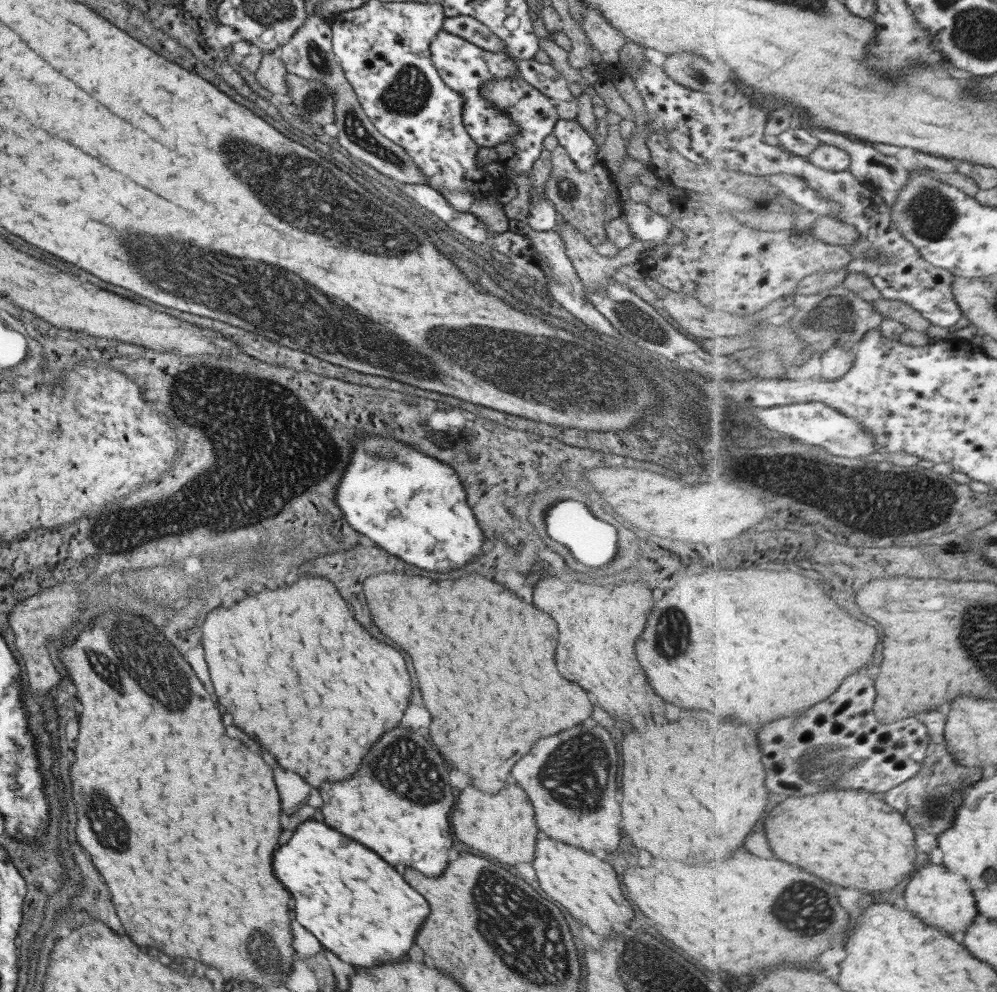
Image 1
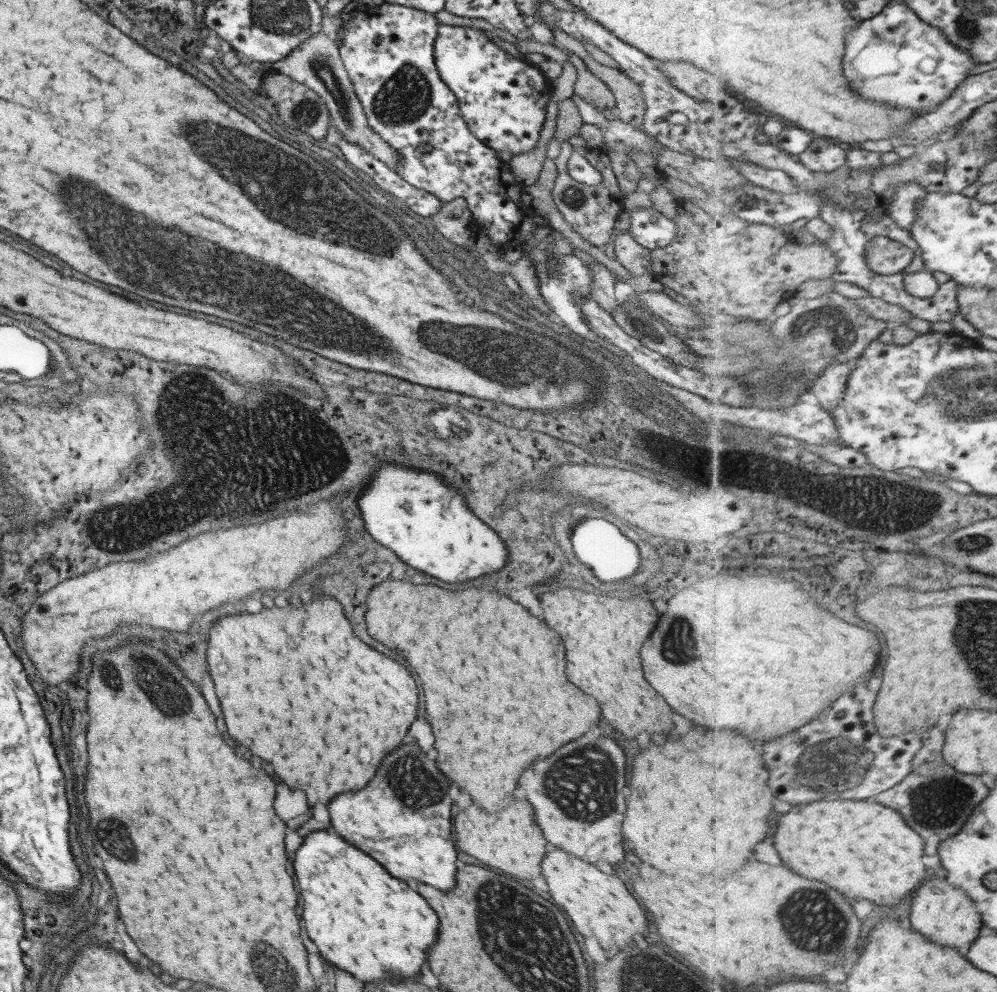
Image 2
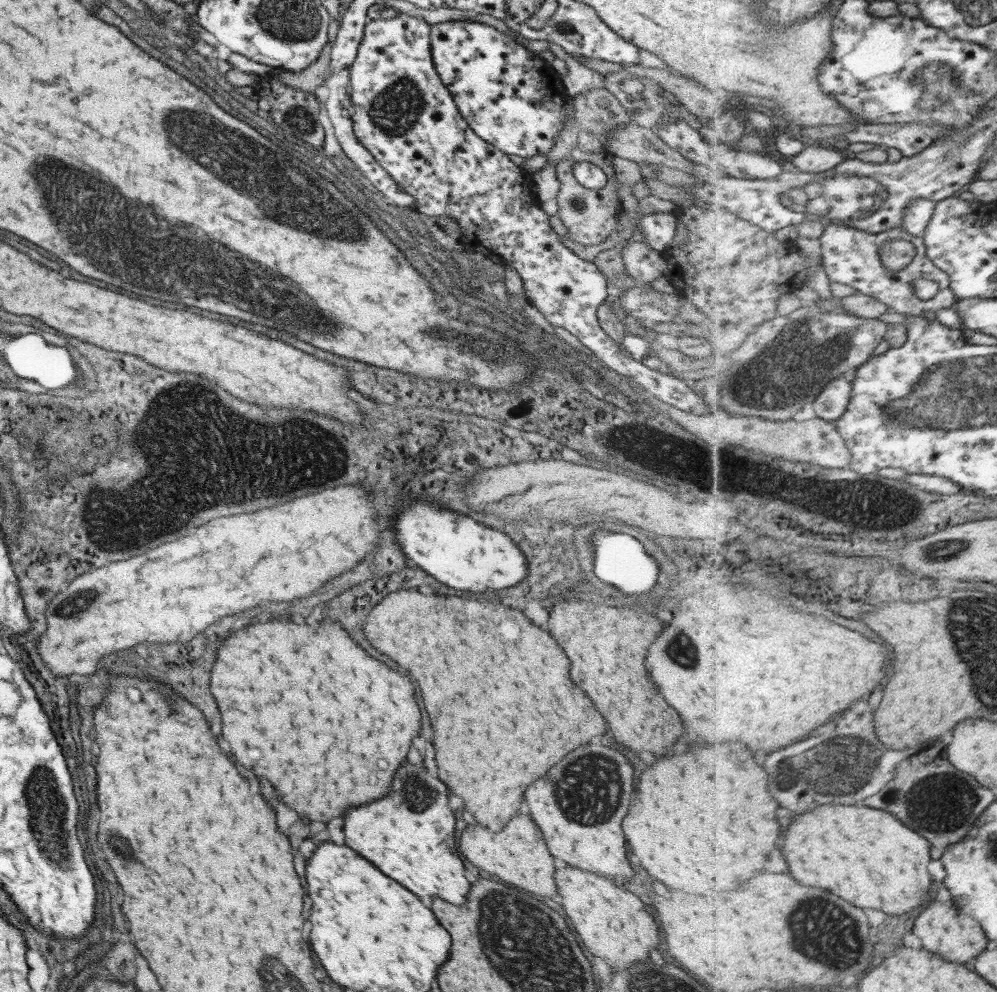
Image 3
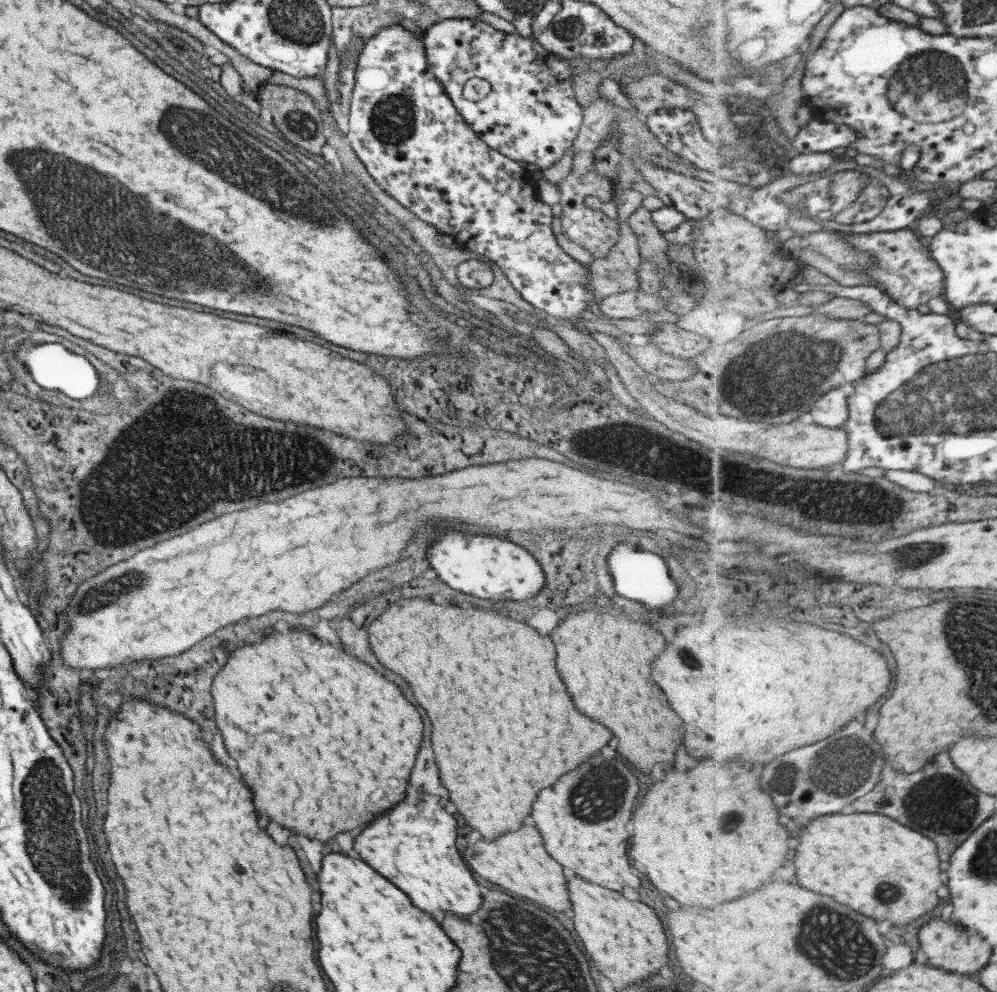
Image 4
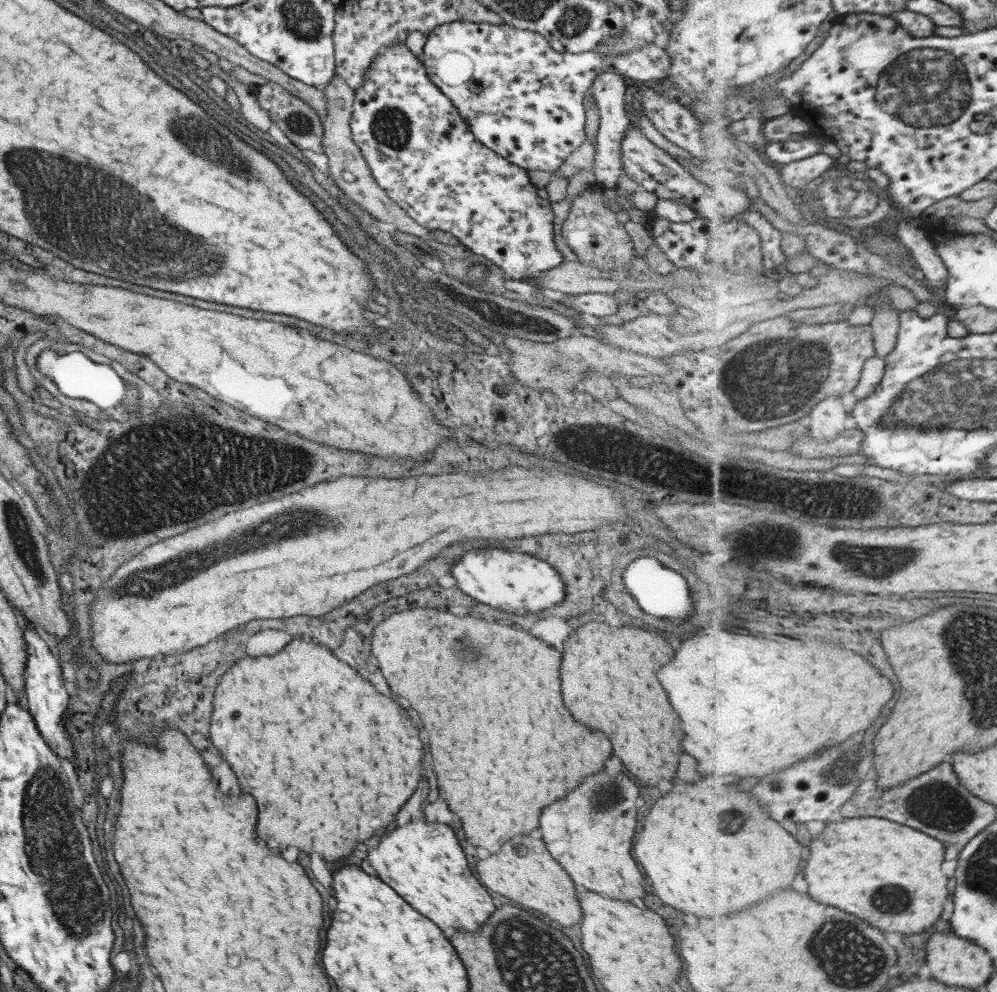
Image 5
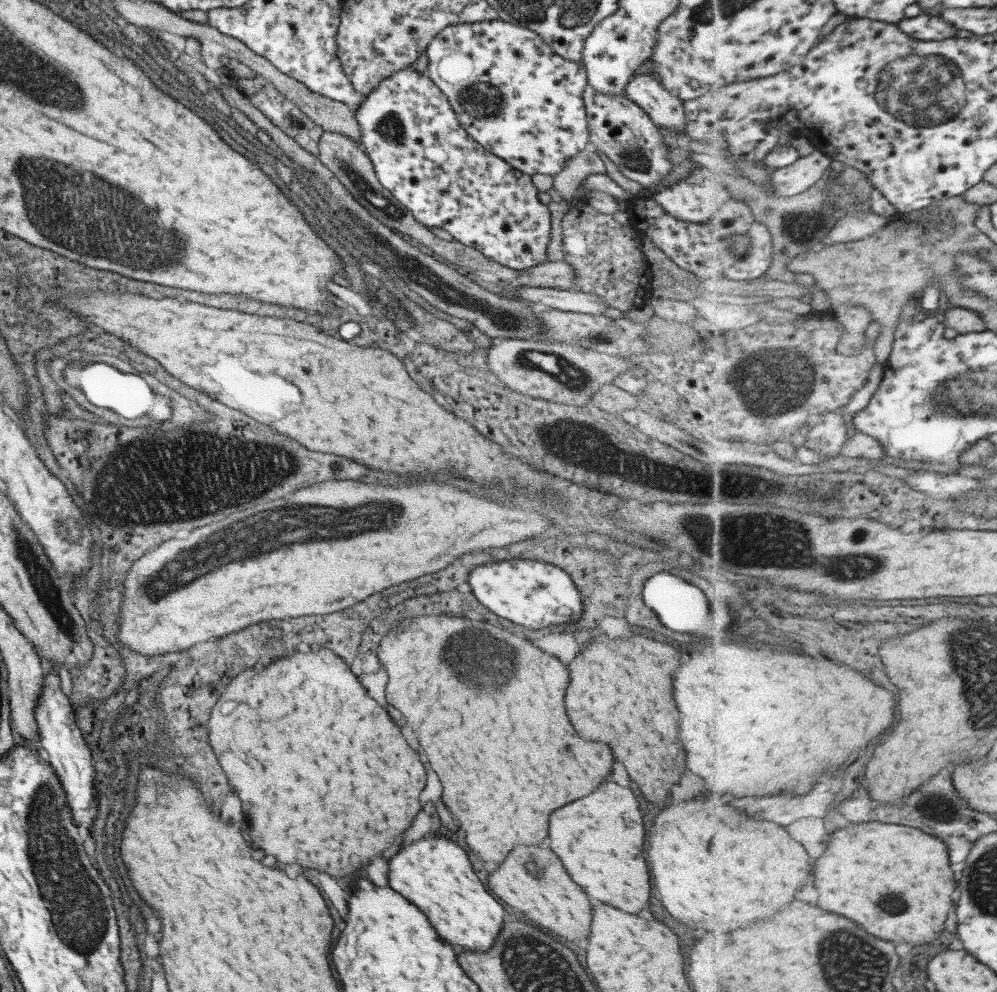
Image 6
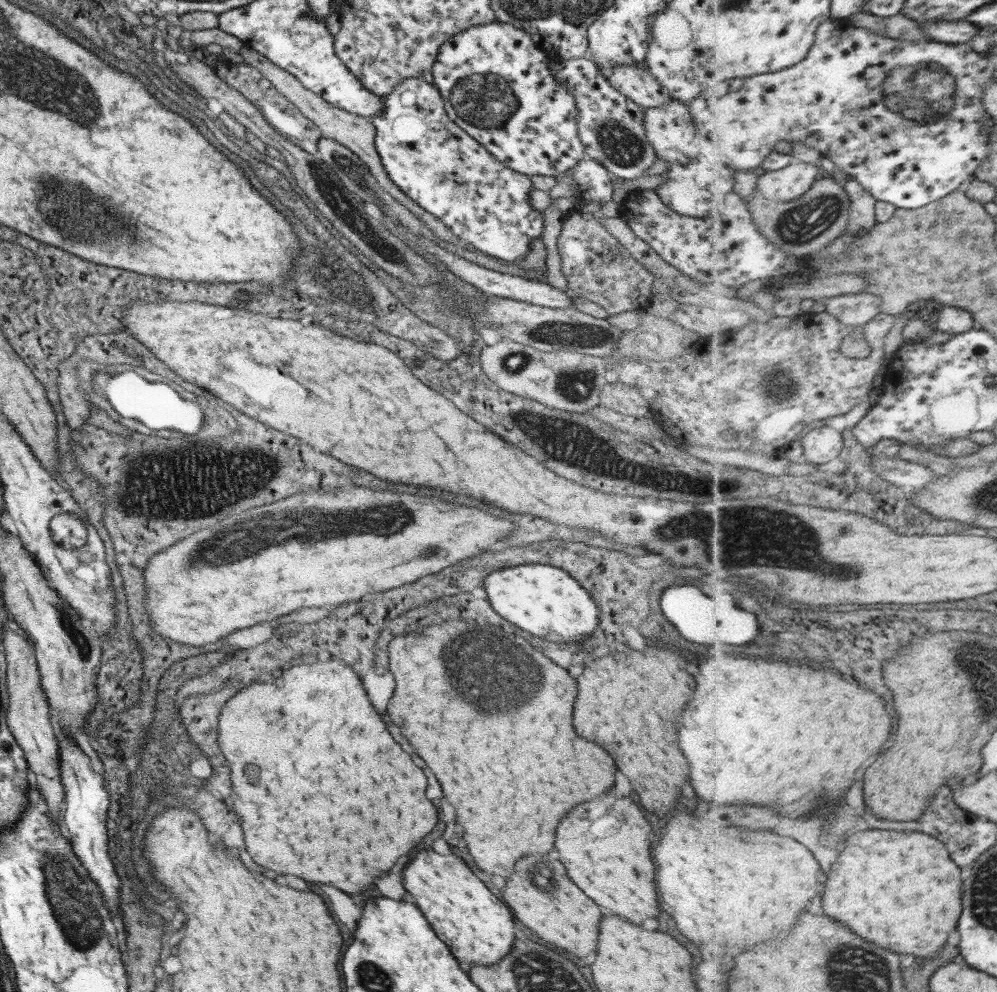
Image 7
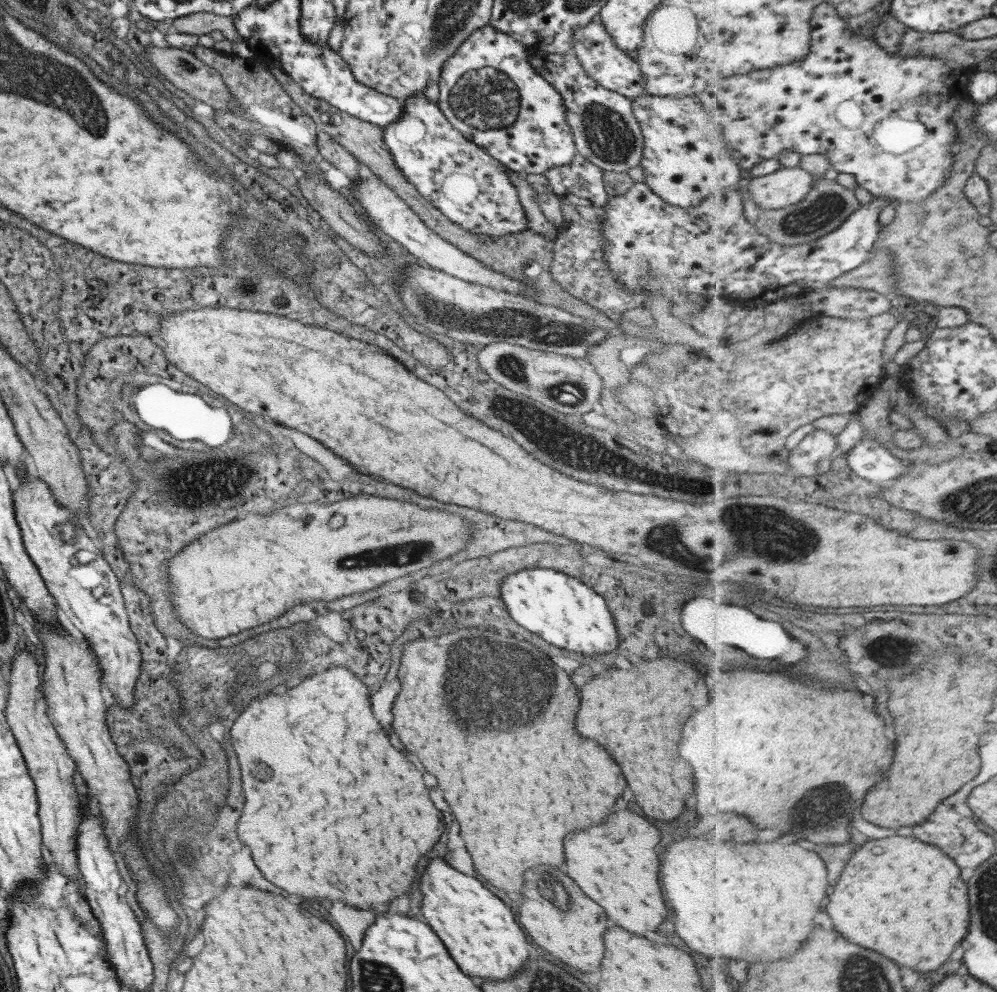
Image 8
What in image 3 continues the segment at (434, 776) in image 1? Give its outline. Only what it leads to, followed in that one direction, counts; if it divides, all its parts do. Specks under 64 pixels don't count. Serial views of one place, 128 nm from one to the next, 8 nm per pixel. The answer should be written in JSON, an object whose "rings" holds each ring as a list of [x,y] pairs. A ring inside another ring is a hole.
{"rings":[[[403,764],[391,782],[391,794],[371,802],[367,806],[351,808],[343,816],[343,832],[345,846],[355,850],[359,856],[369,860],[379,872],[413,892],[415,896],[439,896],[449,904],[465,904],[465,896],[469,892],[469,882],[463,874],[463,862],[455,852],[455,820],[447,806],[447,788],[433,776],[425,772],[425,768]]]}

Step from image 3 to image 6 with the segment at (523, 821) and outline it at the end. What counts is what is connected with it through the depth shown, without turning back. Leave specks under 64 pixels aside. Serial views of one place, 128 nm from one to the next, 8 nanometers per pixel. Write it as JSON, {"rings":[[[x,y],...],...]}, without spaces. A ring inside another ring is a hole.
{"rings":[[[515,846],[515,850],[507,854],[505,864],[497,866],[489,874],[489,890],[511,908],[517,908],[537,926],[559,934],[563,940],[581,940],[589,934],[591,906],[581,888],[569,880],[561,862],[551,850],[537,846]],[[529,862],[535,868],[531,868],[531,872]]]}

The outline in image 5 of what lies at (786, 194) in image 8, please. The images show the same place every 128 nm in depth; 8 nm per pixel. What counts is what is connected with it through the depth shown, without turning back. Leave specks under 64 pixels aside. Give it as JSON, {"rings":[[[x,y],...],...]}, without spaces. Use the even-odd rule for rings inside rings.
{"rings":[[[819,153],[809,158],[798,160],[779,168],[784,185],[793,188],[805,188],[809,182],[814,182],[821,174],[835,166],[835,159],[829,154]]]}

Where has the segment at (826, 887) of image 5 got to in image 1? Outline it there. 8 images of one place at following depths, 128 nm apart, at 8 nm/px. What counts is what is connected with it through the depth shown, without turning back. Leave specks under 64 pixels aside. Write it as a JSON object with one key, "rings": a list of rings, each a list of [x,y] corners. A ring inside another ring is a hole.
{"rings":[[[830,790],[787,798],[775,808],[775,814],[769,814],[765,828],[781,860],[845,888],[891,894],[915,870],[917,860],[914,828],[903,815],[879,792]]]}

